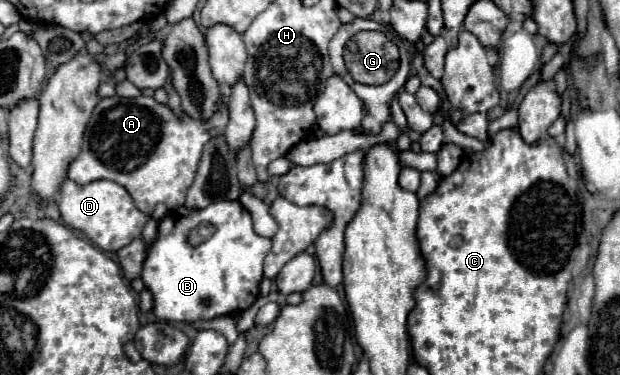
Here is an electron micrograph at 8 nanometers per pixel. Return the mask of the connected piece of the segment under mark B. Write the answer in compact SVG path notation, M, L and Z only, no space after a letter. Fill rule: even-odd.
M239 200L211 202L203 210L187 210L185 206L171 210L159 220L157 238L147 248L141 276L153 294L155 316L167 322L195 322L247 310L259 296L263 260L269 250L271 240L255 234L251 214ZM203 222L211 224L215 232L199 248L191 248L185 236Z

